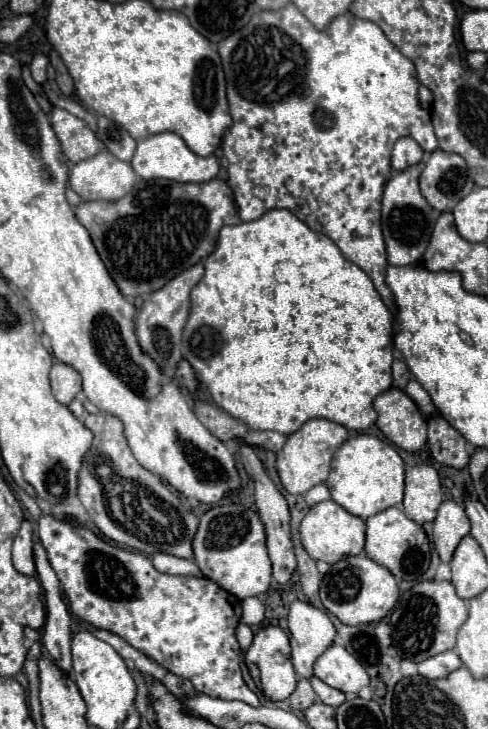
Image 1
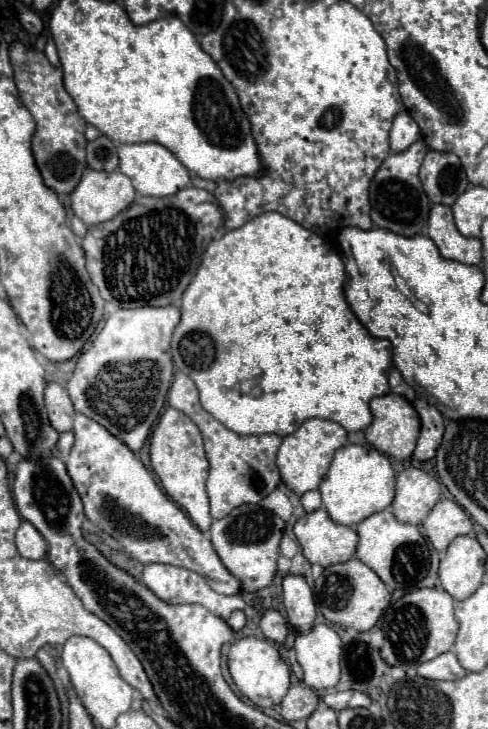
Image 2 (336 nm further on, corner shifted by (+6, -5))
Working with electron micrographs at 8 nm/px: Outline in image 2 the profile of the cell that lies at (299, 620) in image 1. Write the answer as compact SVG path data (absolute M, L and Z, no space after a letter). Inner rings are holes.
M286 575L282 579L282 603L286 607L288 623L300 631L308 631L314 625L316 605L312 589L302 575Z

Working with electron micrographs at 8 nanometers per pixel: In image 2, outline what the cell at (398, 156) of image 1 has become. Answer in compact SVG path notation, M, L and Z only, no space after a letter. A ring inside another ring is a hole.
M400 111L394 117L392 129L390 129L390 149L392 149L392 153L400 153L400 151L408 149L408 145L412 145L418 139L420 139L420 129L418 129L416 121L408 115L408 111Z

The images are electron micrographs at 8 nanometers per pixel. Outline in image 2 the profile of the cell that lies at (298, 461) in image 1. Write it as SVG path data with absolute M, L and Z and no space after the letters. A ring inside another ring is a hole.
M308 419L304 421L296 433L286 435L276 457L276 465L282 477L282 483L286 483L296 495L304 495L306 491L318 489L320 481L324 479L334 451L346 445L346 429L334 421L326 419Z

